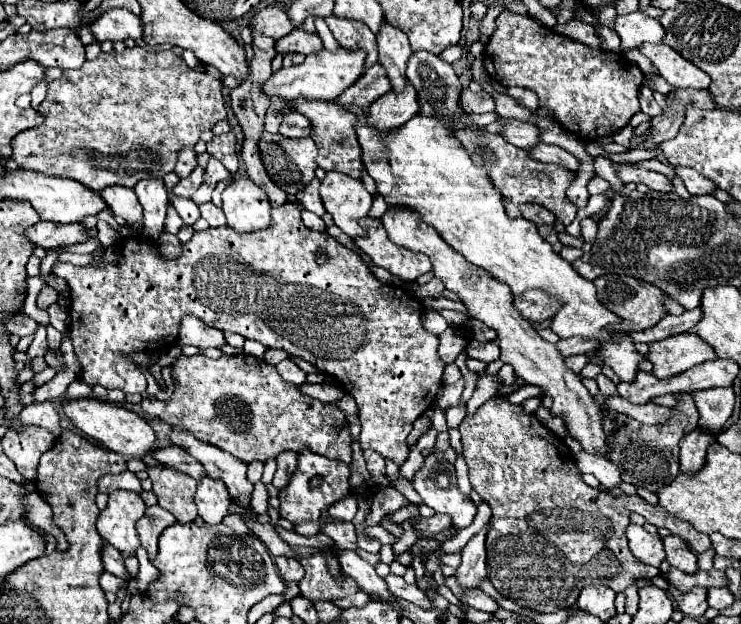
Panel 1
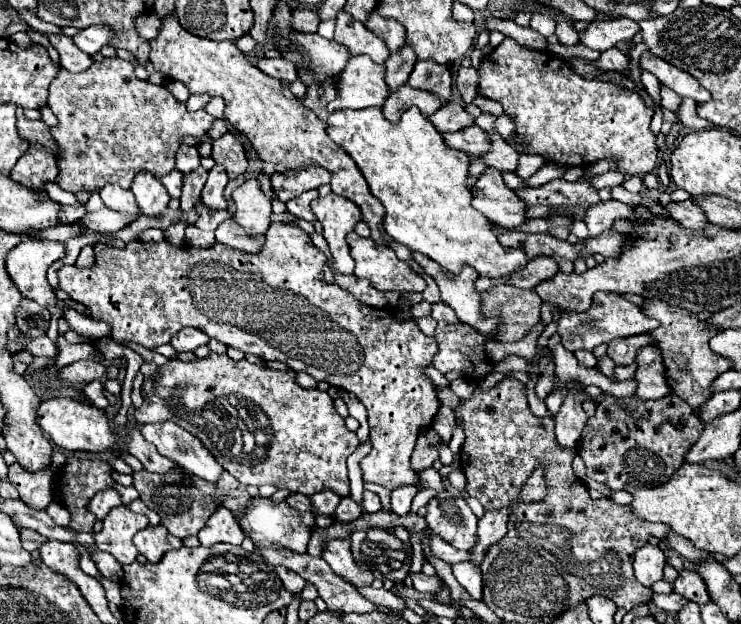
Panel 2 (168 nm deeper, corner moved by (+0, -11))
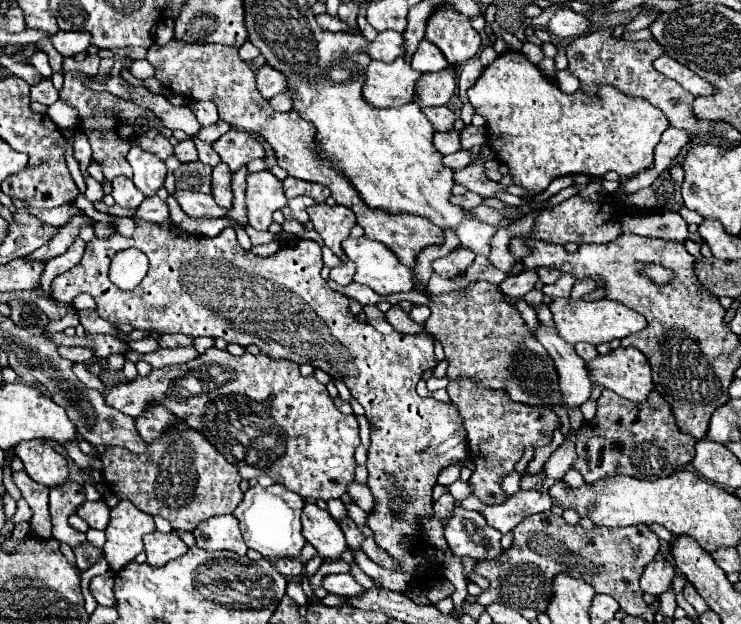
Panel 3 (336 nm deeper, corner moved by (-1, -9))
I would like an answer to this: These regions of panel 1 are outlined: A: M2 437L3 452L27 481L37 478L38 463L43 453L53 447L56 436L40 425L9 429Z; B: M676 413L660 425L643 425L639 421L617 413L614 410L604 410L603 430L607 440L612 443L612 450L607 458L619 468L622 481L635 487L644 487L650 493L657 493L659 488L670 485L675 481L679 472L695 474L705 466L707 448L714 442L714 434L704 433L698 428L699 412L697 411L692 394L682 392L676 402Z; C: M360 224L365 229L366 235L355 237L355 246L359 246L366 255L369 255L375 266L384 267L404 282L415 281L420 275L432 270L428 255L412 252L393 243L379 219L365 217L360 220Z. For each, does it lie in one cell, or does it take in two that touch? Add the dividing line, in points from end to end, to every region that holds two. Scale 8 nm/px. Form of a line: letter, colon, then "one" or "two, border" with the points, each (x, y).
A: one
B: two, border (697, 428), (695, 427), (688, 432), (679, 442), (678, 465), (680, 471)
C: one

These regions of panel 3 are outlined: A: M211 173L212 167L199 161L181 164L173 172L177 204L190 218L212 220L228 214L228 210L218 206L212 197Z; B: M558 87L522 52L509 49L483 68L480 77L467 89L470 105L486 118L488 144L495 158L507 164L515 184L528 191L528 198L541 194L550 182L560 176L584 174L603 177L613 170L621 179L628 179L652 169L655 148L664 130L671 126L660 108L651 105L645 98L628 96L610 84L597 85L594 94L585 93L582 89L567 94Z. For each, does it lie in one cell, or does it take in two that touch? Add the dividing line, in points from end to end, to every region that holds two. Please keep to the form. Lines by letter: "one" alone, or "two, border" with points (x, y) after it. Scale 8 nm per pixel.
A: two, border (177, 190), (194, 190), (210, 193)
B: one

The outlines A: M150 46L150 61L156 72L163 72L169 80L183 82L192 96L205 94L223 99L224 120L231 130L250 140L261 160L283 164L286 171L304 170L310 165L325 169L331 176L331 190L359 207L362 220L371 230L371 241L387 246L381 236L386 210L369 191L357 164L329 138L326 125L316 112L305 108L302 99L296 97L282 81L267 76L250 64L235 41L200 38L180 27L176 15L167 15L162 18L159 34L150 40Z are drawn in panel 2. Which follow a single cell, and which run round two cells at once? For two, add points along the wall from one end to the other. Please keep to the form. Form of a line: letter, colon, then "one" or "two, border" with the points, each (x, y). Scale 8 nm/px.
A: one

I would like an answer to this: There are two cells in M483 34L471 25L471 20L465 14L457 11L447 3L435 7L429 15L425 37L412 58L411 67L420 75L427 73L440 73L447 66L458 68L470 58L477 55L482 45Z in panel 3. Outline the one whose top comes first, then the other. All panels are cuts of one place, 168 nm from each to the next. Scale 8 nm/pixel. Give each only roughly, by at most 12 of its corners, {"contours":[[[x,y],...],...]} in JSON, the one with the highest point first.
{"contours":[[[443,3],[425,37],[458,68],[477,55],[484,36],[468,16]],[[426,37],[412,58],[420,75],[440,73],[449,66],[440,49]]]}

